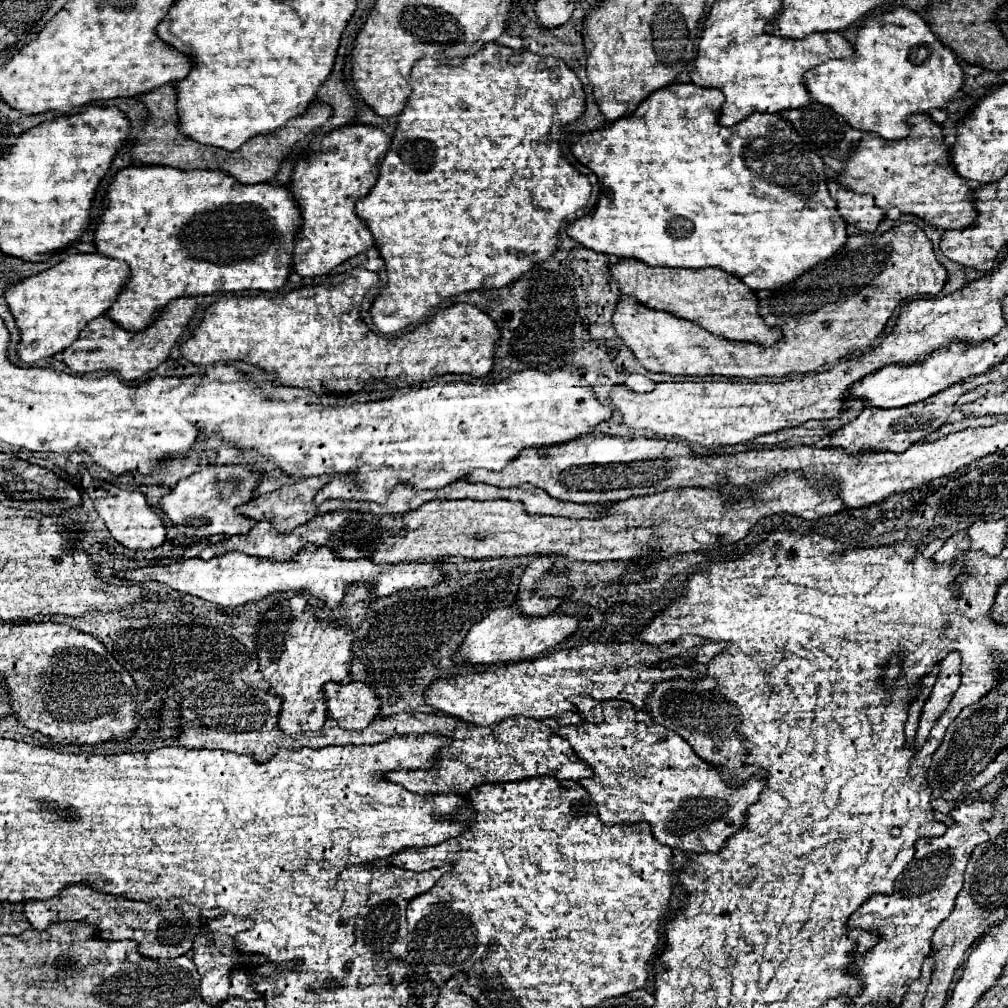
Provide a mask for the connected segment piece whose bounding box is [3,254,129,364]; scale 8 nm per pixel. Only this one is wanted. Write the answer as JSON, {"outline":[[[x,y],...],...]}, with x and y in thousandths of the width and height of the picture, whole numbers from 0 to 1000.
{"outline":[[[70,252],[64,258],[61,258],[57,264],[43,268],[39,272],[33,272],[29,276],[23,276],[17,282],[7,282],[3,294],[7,298],[7,304],[15,315],[15,321],[19,325],[19,341],[17,341],[17,353],[25,361],[33,361],[37,357],[55,353],[57,349],[63,349],[66,343],[70,343],[78,329],[96,313],[104,312],[116,292],[122,288],[124,278],[128,278],[128,266],[120,258],[104,256],[100,252]]]}

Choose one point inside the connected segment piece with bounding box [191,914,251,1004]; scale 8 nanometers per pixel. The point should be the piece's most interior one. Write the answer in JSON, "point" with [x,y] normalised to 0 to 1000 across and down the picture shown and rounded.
{"point":[211,942]}

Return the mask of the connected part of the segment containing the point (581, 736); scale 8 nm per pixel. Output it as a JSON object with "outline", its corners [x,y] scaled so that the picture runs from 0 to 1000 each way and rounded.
{"outline":[[[578,688],[566,690],[566,696],[572,702],[578,718],[559,720],[555,722],[555,730],[564,734],[572,752],[584,758],[584,762],[588,764],[588,770],[576,774],[574,778],[592,798],[592,806],[600,817],[642,815],[646,819],[648,831],[652,831],[656,837],[689,847],[713,845],[721,829],[729,827],[735,821],[739,813],[739,802],[749,798],[749,794],[755,788],[759,774],[757,770],[747,770],[737,782],[721,782],[721,778],[717,778],[717,770],[709,766],[709,762],[693,754],[693,750],[689,750],[686,740],[674,728],[658,720],[646,718],[642,706],[628,704],[624,698],[618,698],[616,694],[594,696]]]}

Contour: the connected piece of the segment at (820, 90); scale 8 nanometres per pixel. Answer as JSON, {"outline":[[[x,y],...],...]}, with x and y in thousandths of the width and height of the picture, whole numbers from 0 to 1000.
{"outline":[[[888,8],[868,18],[860,18],[848,34],[848,56],[840,60],[822,60],[797,75],[797,83],[805,97],[830,113],[834,113],[846,127],[854,131],[866,131],[878,139],[894,139],[900,135],[900,115],[908,111],[920,111],[924,107],[938,105],[947,91],[955,85],[955,69],[949,63],[947,54],[938,48],[916,22],[912,14],[902,8]]]}

